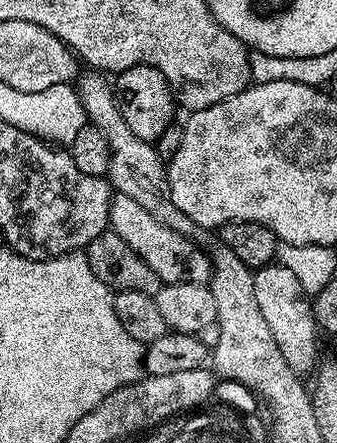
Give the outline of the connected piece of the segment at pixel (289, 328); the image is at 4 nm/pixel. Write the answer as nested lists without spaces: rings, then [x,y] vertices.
[[[277,263],[265,265],[262,269],[253,270],[256,287],[256,303],[260,312],[268,322],[272,331],[272,339],[276,339],[276,347],[280,347],[280,355],[290,364],[295,374],[306,375],[315,364],[314,352],[318,349],[320,330],[314,321],[314,307],[308,300],[308,294],[302,289],[300,282],[287,267]]]

